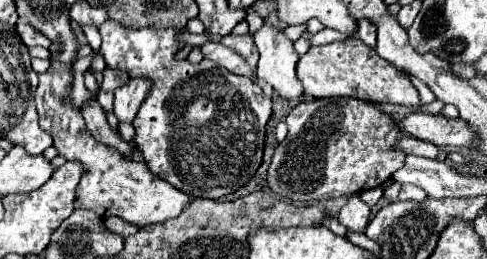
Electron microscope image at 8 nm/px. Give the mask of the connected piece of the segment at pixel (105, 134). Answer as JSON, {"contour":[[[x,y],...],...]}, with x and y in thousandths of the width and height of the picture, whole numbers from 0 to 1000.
{"contour":[[[189,367],[185,390],[172,398],[168,413],[168,444],[172,444],[172,467],[185,498],[185,514],[193,514],[193,529],[226,568],[238,568],[246,591],[255,591],[259,606],[271,598],[271,575],[267,575],[267,552],[255,544],[251,529],[242,529],[242,514],[234,514],[218,467],[218,429],[209,421],[209,405],[201,398],[197,367]]]}

